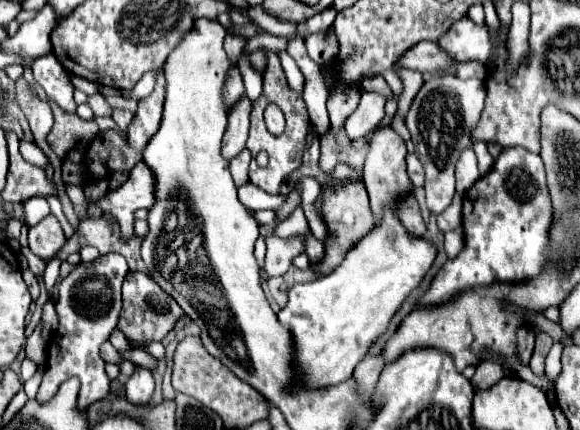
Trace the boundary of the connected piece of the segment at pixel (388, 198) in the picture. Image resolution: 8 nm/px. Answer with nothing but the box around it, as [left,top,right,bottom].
[365,127,411,219]

